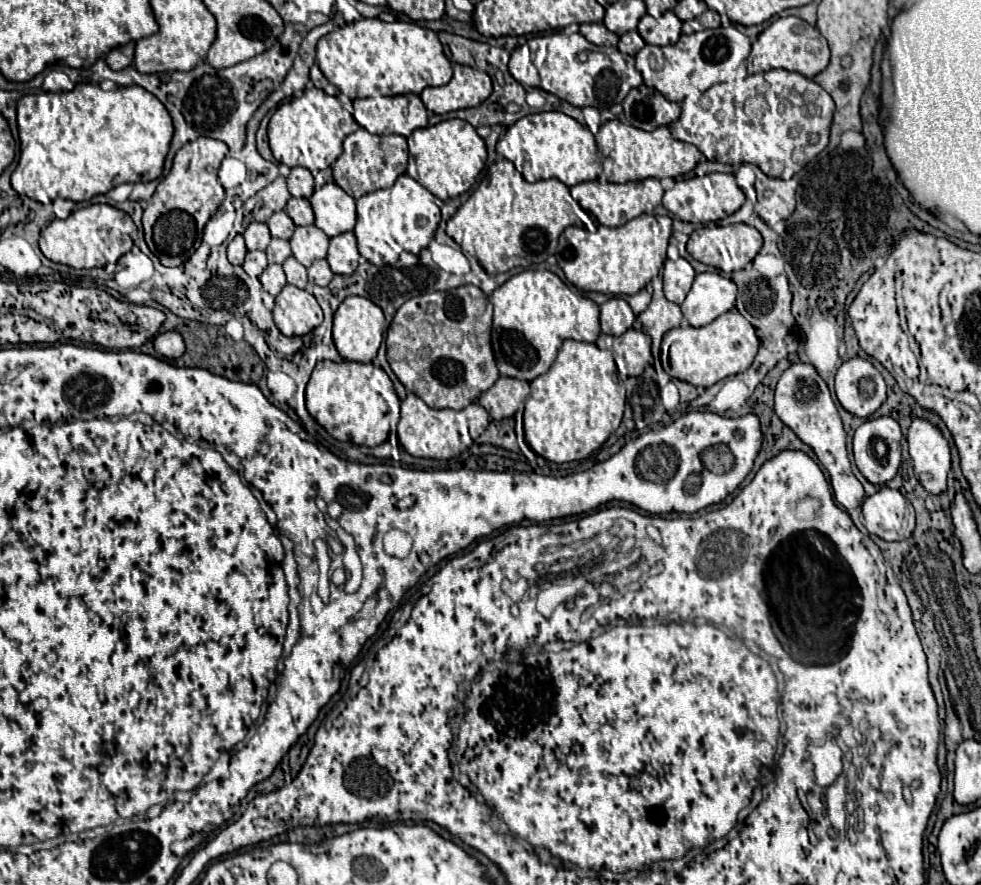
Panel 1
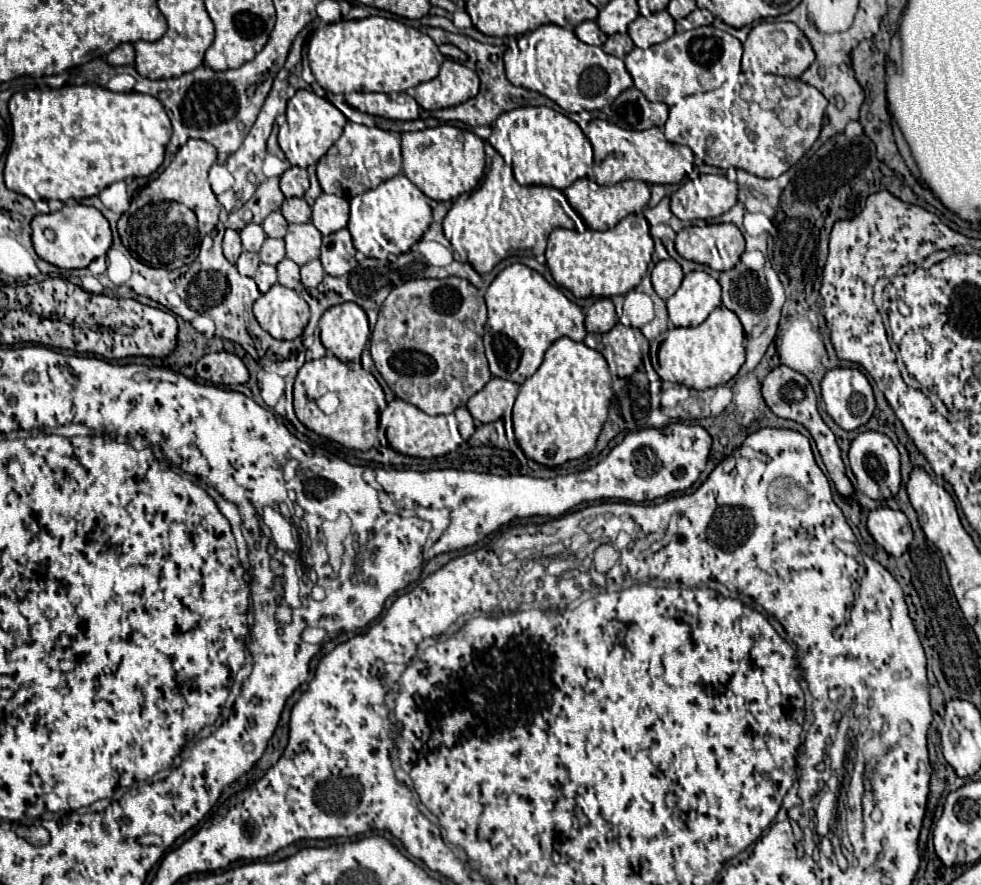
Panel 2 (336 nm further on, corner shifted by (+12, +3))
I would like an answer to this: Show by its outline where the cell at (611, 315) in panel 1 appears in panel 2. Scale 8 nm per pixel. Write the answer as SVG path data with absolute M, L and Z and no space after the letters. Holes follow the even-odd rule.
M599 298L593 302L593 306L587 310L585 326L587 332L609 332L619 322L615 314L615 306L609 298Z

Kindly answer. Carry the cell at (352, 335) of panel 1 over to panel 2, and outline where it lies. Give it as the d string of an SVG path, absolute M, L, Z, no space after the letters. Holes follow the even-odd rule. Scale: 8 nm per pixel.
M355 302L329 308L321 316L319 328L323 346L343 362L359 360L371 334L367 314Z

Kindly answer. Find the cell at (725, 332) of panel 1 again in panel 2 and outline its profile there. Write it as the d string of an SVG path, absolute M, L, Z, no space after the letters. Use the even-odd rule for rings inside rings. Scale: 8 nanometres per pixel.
M715 308L709 318L695 328L671 328L665 332L665 340L657 348L655 372L661 380L675 382L695 390L707 390L727 384L745 362L743 326L729 308Z

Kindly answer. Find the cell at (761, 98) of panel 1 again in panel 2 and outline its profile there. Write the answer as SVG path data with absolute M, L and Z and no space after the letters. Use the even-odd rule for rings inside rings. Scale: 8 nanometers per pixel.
M745 72L735 82L711 92L681 96L673 105L663 128L669 142L689 146L709 166L723 170L733 166L761 178L777 178L817 140L827 100L817 88L797 78ZM777 110L793 110L793 124L785 126Z

